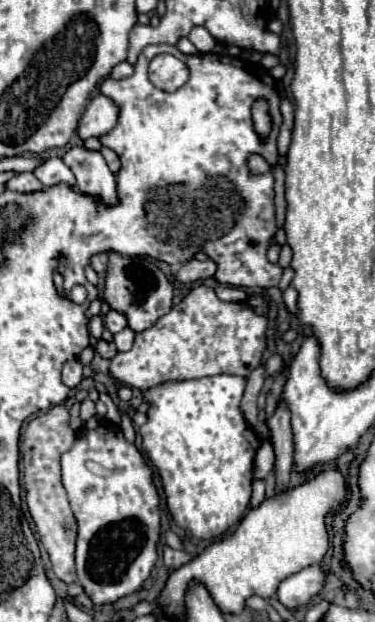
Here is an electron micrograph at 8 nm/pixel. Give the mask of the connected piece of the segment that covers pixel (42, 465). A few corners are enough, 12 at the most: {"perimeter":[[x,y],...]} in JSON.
{"perimeter":[[66,406],[24,430],[30,516],[54,574],[76,582],[76,518],[60,480],[74,444]]}

